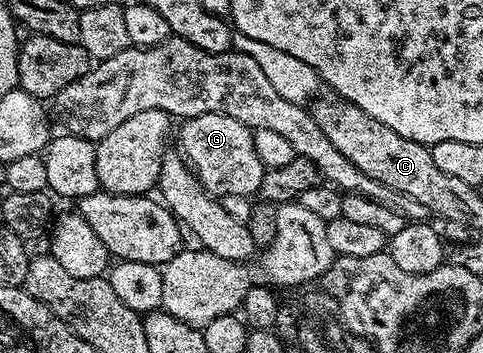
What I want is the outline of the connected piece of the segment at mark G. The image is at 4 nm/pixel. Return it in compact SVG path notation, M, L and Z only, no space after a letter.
M215 113L185 118L181 125L177 148L184 154L190 168L198 176L199 183L213 197L219 199L228 195L250 197L258 193L267 168L262 165L260 155L256 155L253 129L240 123L240 119L232 119L232 115Z

